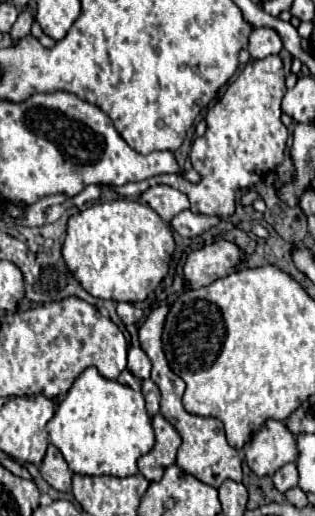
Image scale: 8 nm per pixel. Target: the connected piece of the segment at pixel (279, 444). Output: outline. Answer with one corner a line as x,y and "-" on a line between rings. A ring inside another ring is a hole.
269,419
261,425
261,429
257,429
251,439
247,441
247,445
243,447
245,457
247,457
247,465
255,475
273,475
281,465
291,463
297,459
297,445
295,445
295,435
289,433
289,429
285,427
285,423

